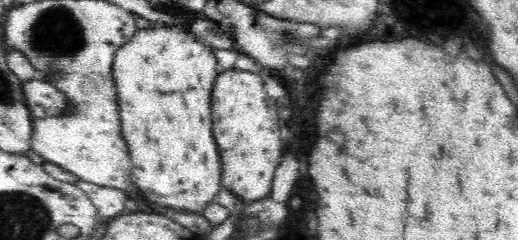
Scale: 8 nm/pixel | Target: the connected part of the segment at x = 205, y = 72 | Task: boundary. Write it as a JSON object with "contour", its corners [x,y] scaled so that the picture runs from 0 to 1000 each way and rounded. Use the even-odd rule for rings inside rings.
{"contour":[[[359,100],[309,108],[270,125],[222,229],[216,317],[236,492],[236,563],[247,604],[255,725],[264,792],[286,846],[328,875],[357,875],[394,892],[429,779],[429,683],[417,583],[409,567],[409,358],[421,317],[421,258],[409,225],[413,196],[398,192],[371,142]]]}

